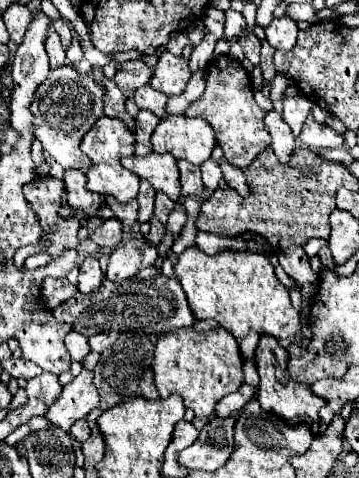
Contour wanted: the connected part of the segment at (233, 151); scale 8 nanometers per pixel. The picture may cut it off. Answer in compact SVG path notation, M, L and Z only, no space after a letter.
M219 57L209 63L207 69L207 87L205 93L193 101L185 111L185 117L201 117L205 119L217 137L217 143L221 145L225 159L239 167L245 169L249 163L263 151L271 147L271 135L263 123L265 111L257 107L251 91L251 77L243 71L239 61L231 57Z

